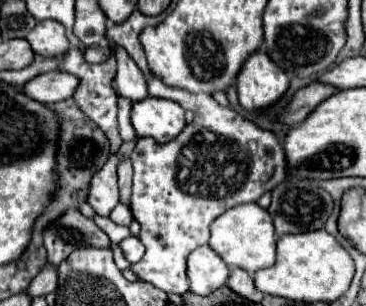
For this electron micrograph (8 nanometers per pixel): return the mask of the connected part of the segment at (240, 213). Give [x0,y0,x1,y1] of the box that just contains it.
[210,203,276,275]

